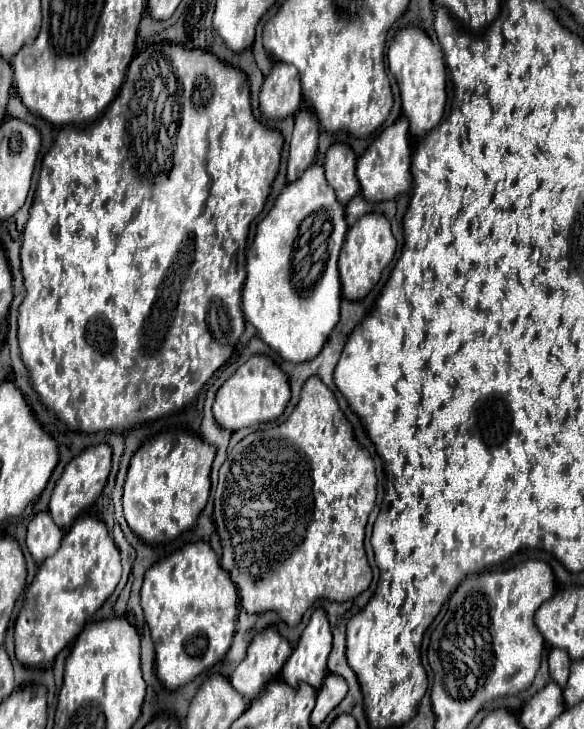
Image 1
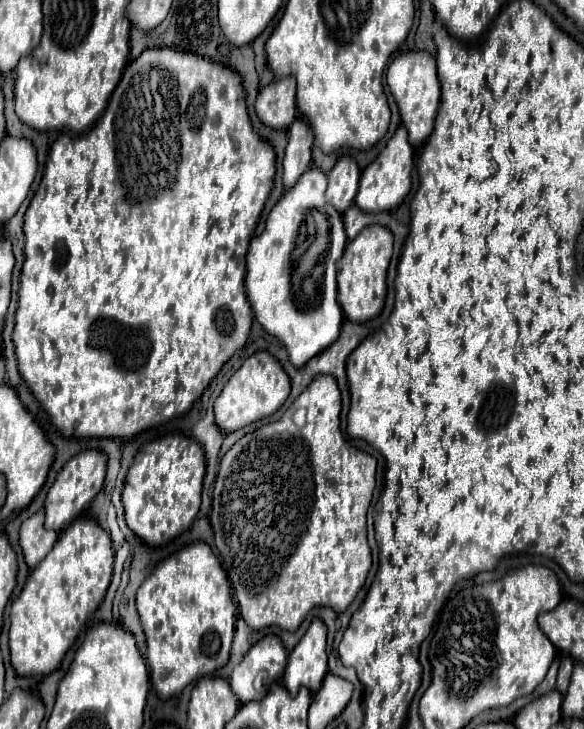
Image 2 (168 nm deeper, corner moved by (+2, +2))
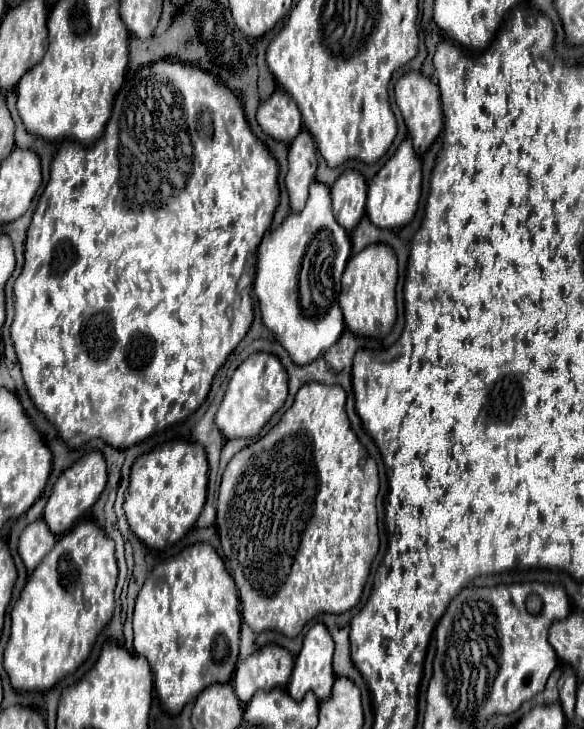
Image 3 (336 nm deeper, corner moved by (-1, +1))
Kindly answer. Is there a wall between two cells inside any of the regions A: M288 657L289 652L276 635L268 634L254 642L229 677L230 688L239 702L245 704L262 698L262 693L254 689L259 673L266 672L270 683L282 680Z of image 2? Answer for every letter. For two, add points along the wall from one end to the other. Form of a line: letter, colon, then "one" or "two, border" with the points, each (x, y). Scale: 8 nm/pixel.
A: one

